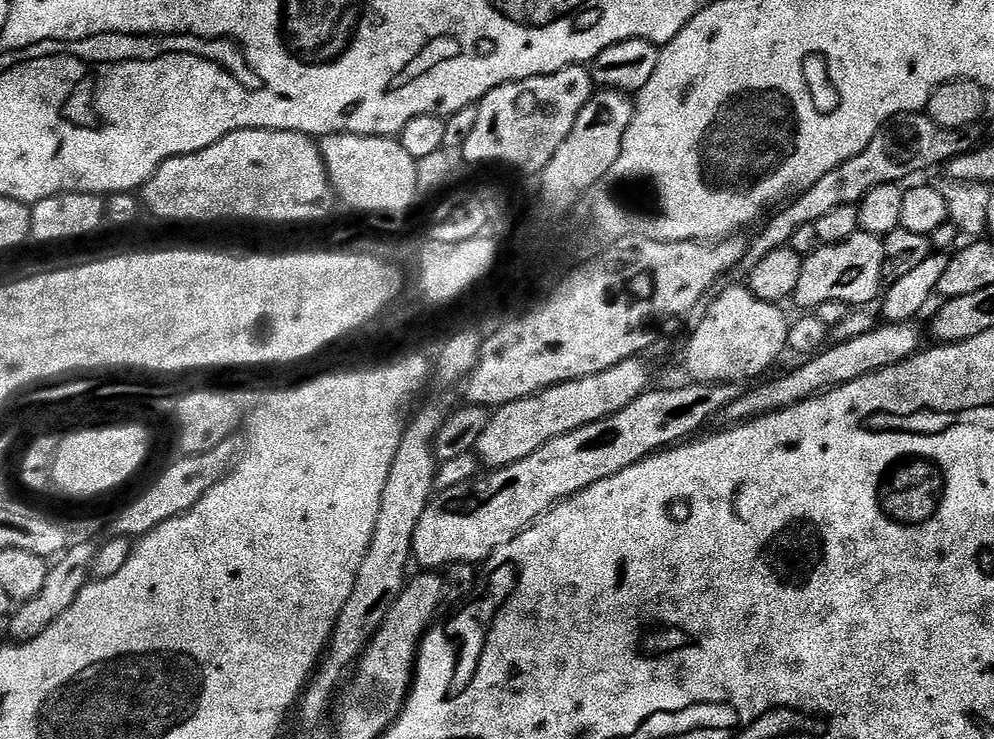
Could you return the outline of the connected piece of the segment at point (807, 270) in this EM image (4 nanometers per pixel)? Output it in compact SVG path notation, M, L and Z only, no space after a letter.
M855 232L846 242L817 247L804 257L802 274L794 293L804 308L816 308L819 304L832 304L837 300L844 306L868 306L882 292L882 266L884 265L884 242L869 232Z

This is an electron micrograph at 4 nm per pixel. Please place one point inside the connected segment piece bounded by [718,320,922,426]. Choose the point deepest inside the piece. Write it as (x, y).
(885, 345)

